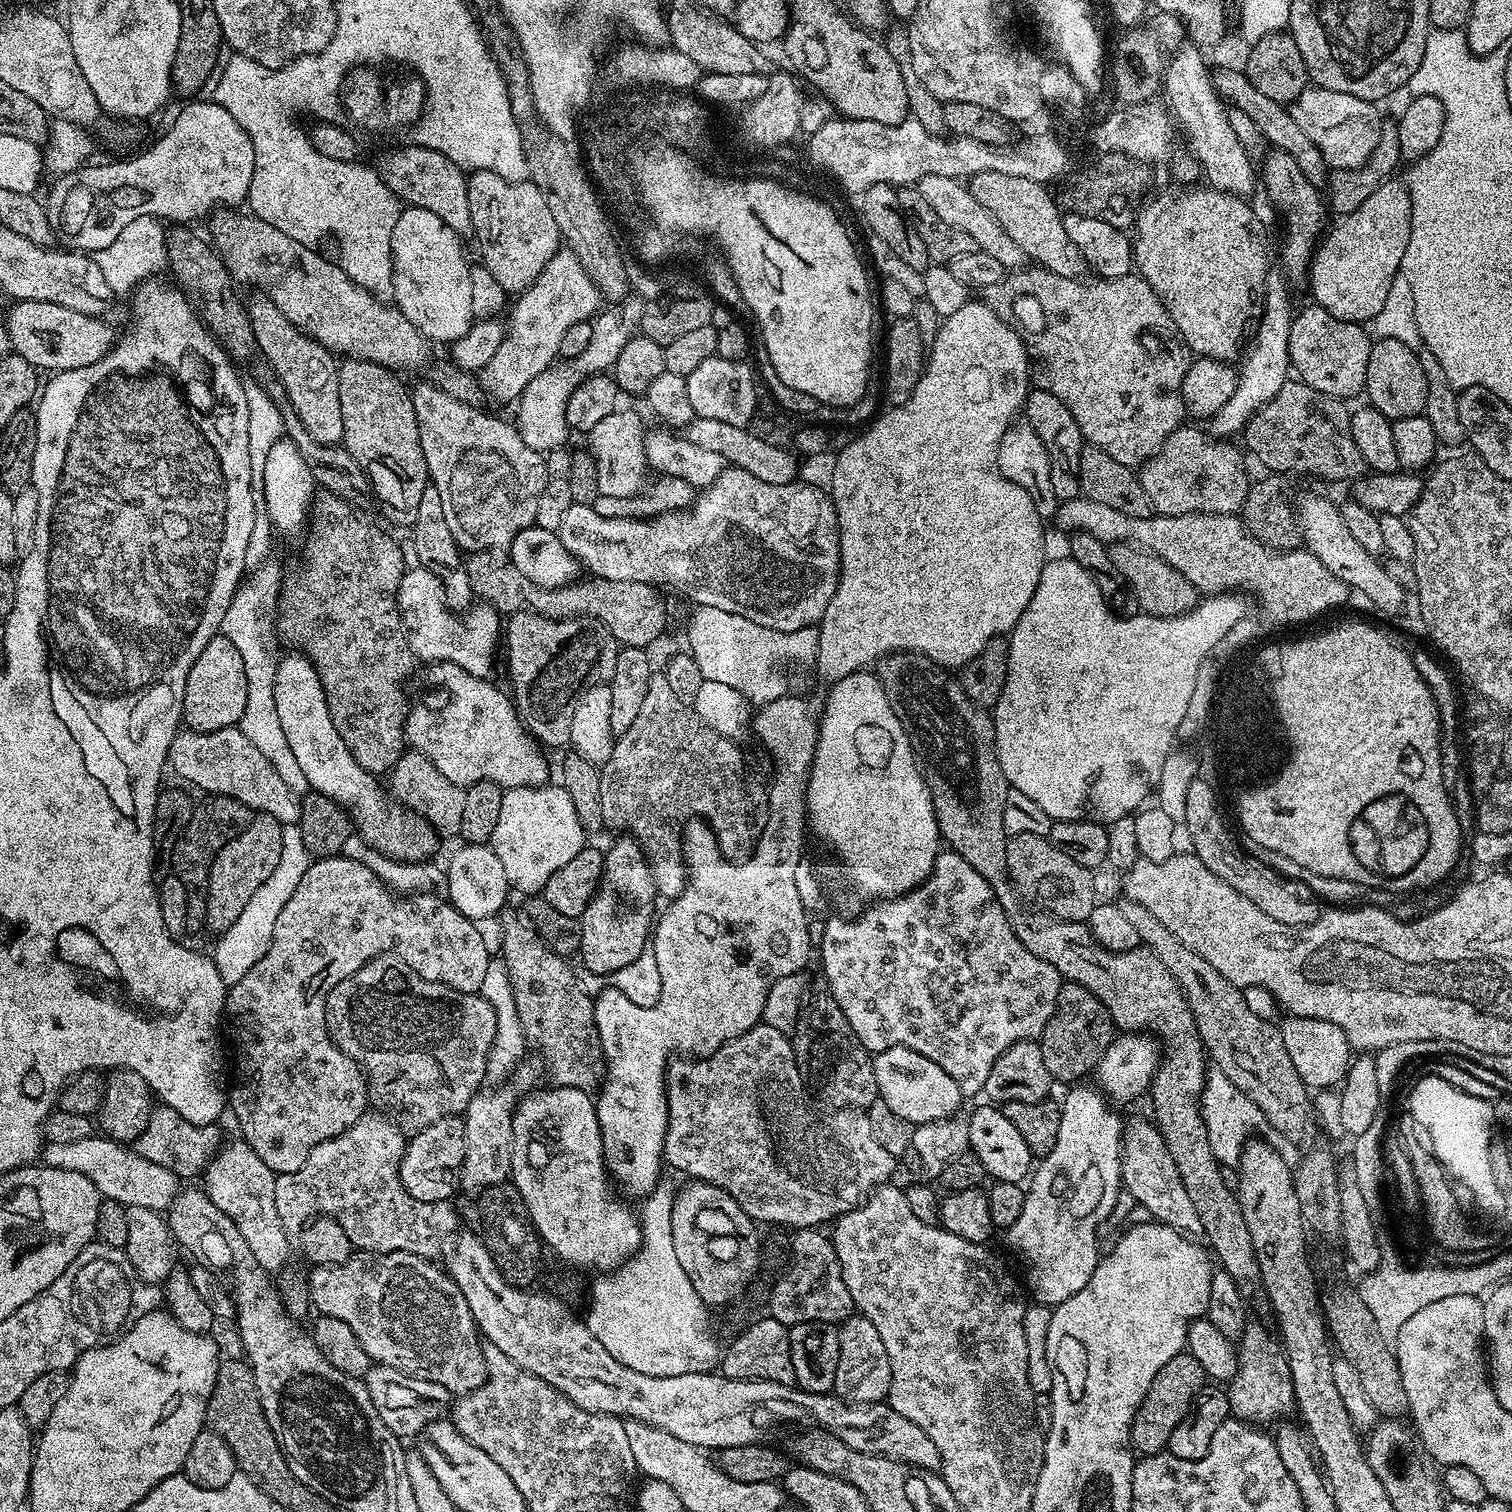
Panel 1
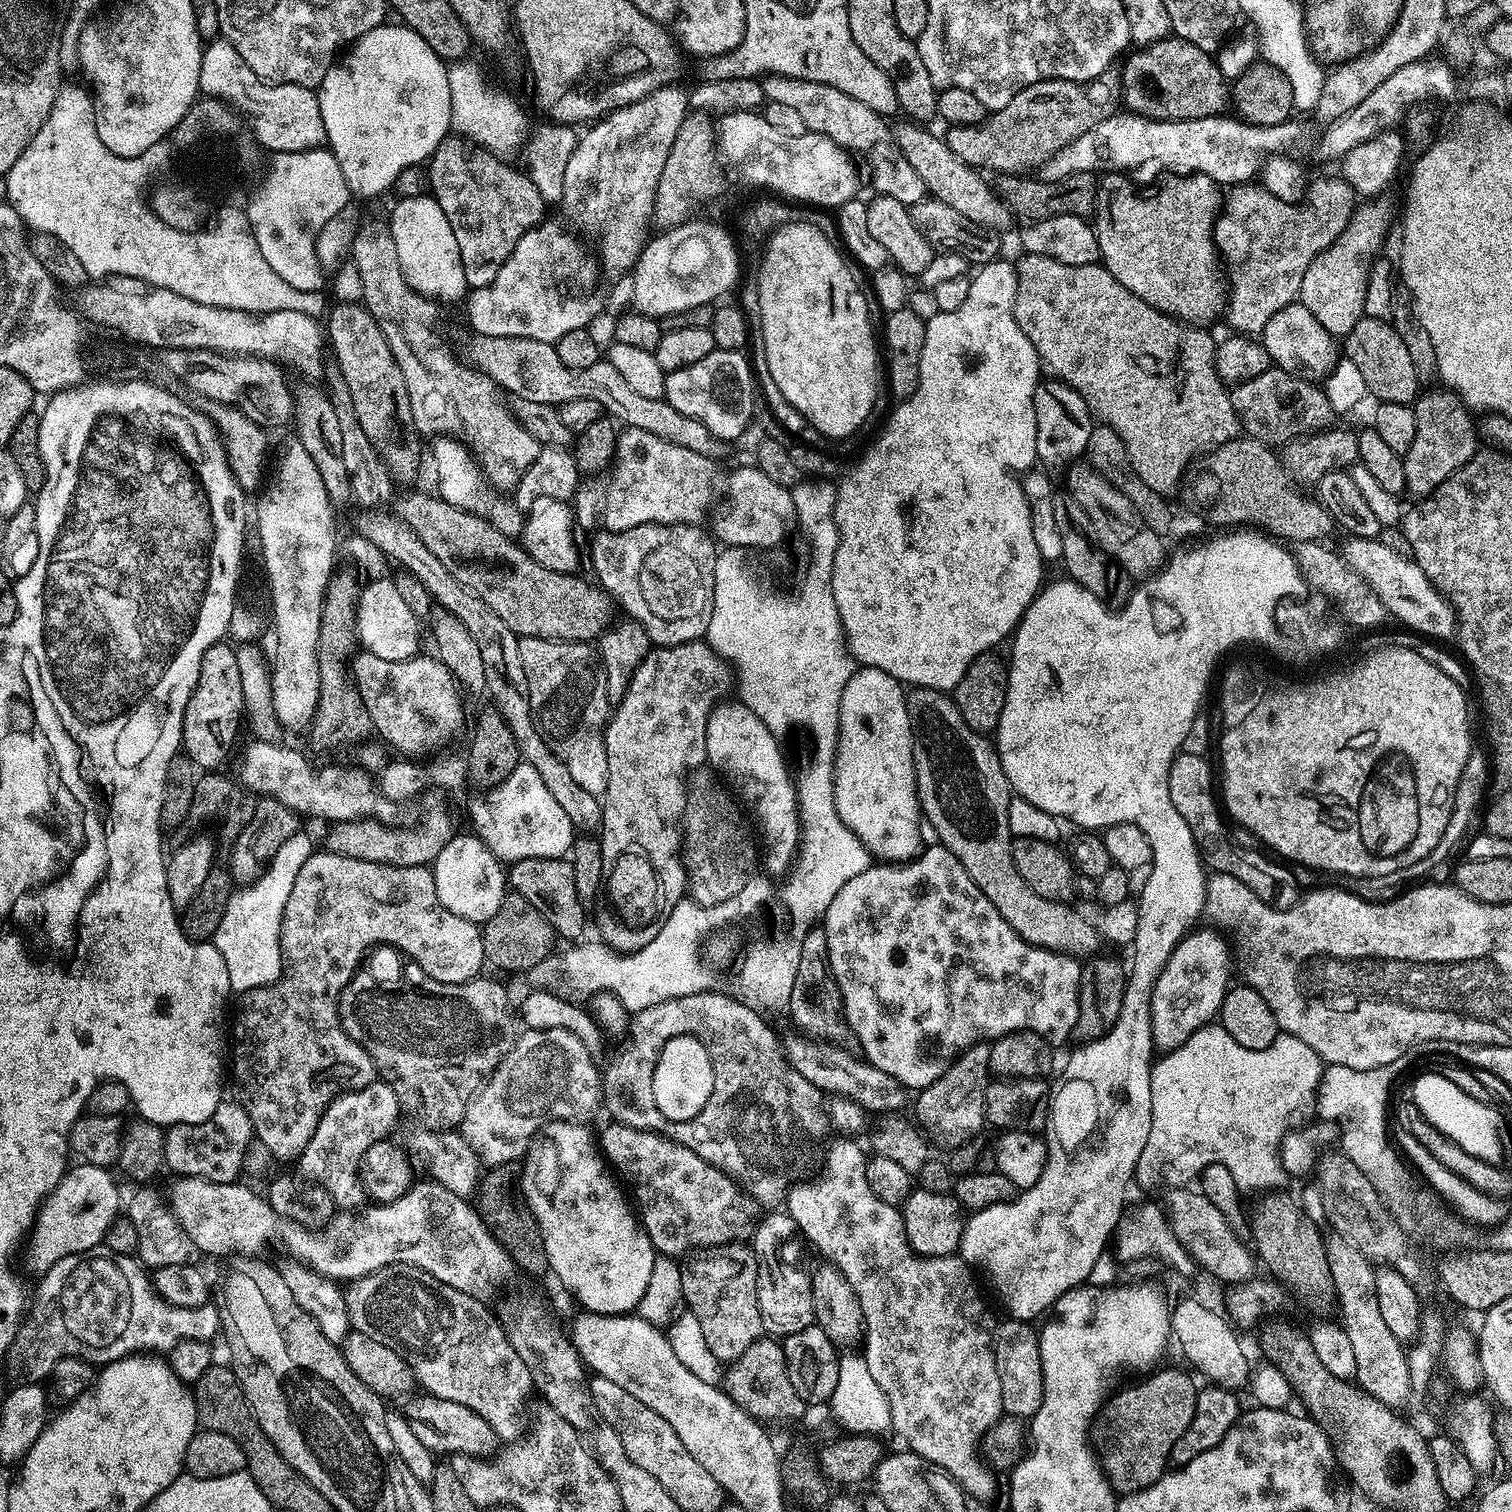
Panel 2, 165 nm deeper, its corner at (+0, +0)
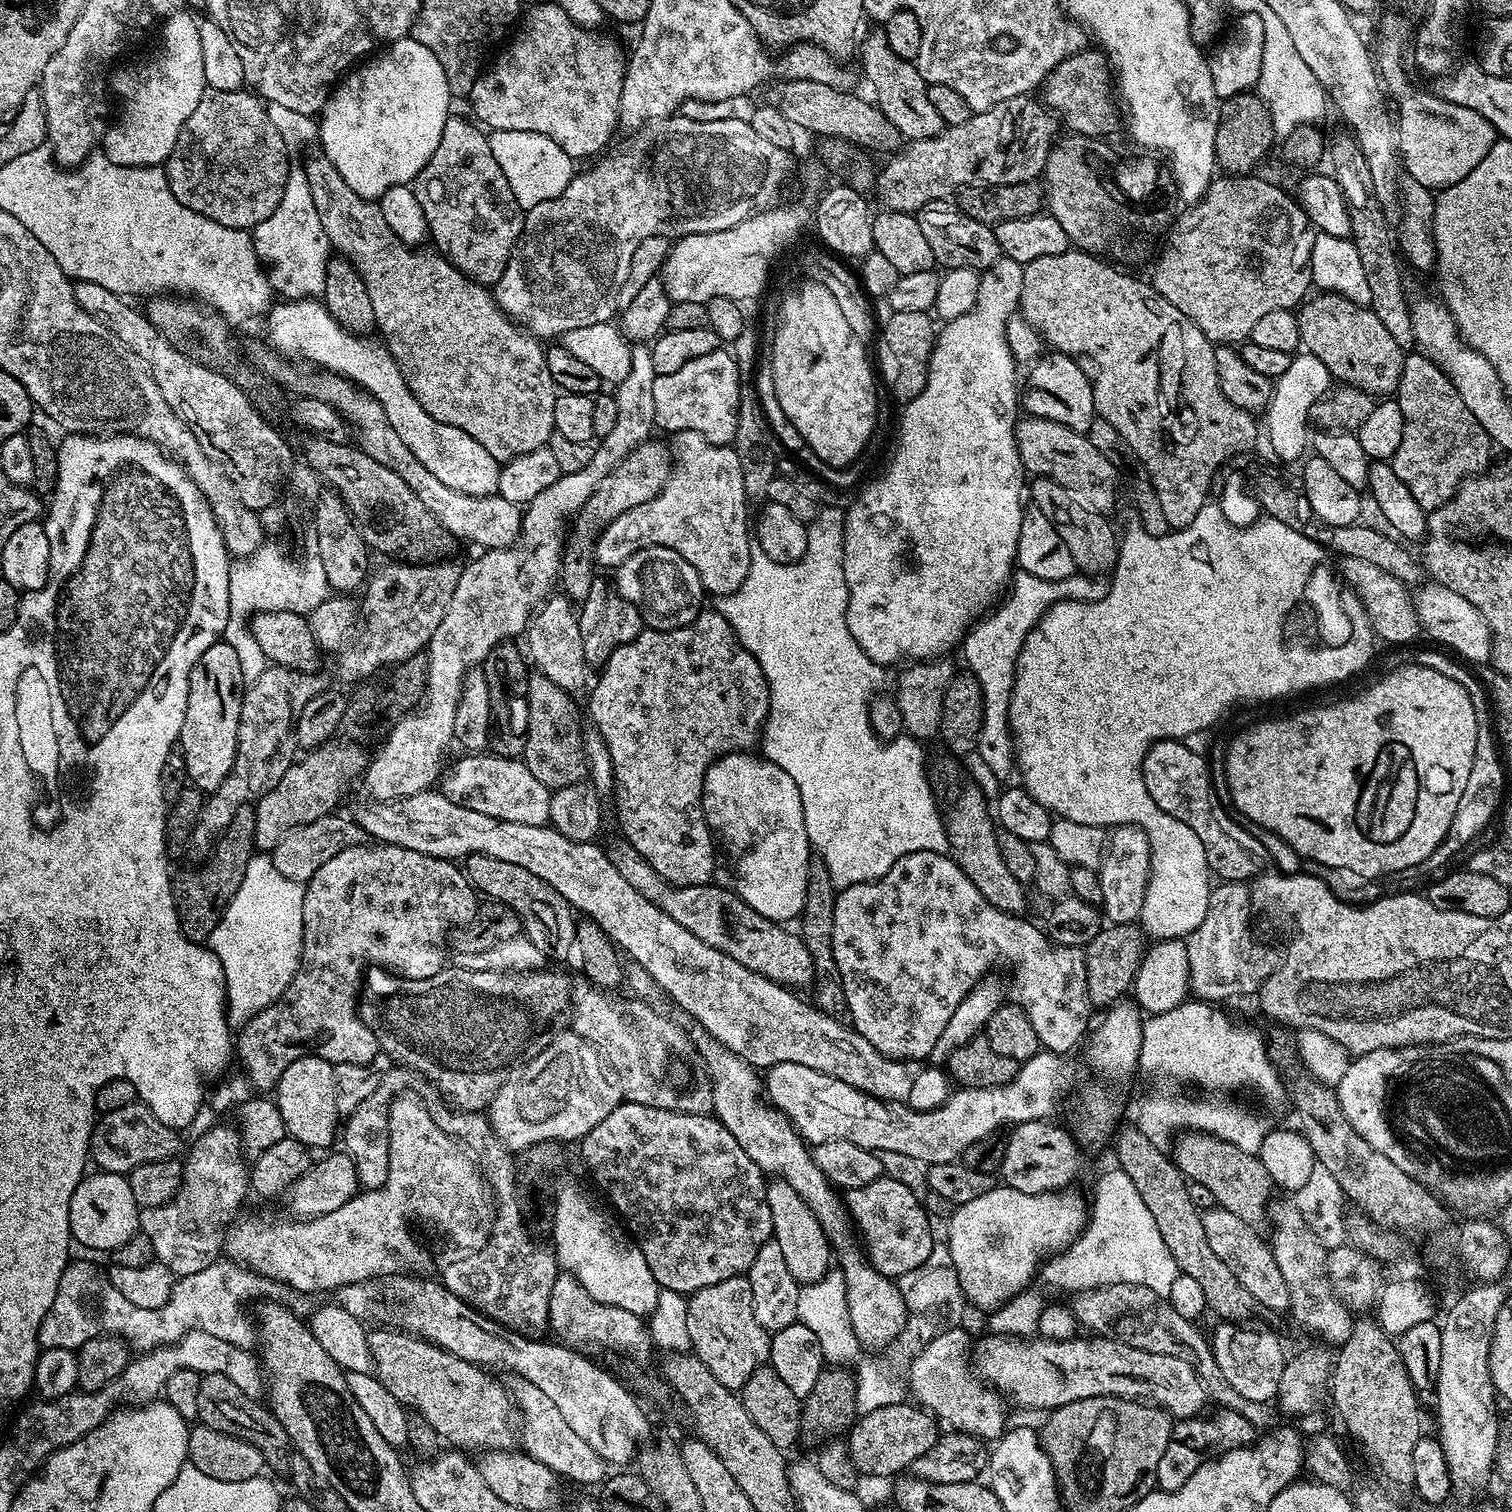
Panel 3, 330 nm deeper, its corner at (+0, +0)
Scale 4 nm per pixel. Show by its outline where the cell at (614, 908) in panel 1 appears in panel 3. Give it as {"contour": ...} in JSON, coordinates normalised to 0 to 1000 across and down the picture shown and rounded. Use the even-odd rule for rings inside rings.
{"contour":[[[476,403],[464,404],[463,407],[458,413],[454,413],[446,417],[435,417],[435,415],[427,415],[425,418],[422,419],[422,422],[417,423],[414,427],[409,427],[406,433],[398,440],[397,448],[394,450],[394,453],[392,455],[392,461],[389,463],[389,471],[392,473],[394,483],[397,485],[397,487],[401,491],[403,496],[403,504],[406,509],[407,520],[406,527],[407,526],[407,534],[410,536],[410,548],[412,552],[423,563],[423,568],[430,570],[438,581],[440,581],[448,586],[462,586],[468,585],[472,581],[471,576],[474,574],[474,561],[472,558],[472,551],[466,542],[466,536],[463,532],[464,528],[464,517],[467,515],[467,509],[474,500],[479,500],[483,497],[493,497],[503,491],[505,478],[508,474],[508,468],[509,467],[509,456],[507,451],[507,446],[504,446],[504,440],[491,427],[491,425],[485,419],[483,411],[478,409]]]}

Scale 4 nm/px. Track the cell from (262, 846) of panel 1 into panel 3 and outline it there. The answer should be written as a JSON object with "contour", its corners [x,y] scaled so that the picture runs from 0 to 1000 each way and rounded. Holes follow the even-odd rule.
{"contour":[[[220,488],[215,492],[210,492],[201,501],[200,499],[191,507],[184,519],[173,526],[168,532],[169,560],[179,562],[192,549],[210,544],[210,541],[219,540],[223,536],[225,528],[233,515],[237,514],[243,507],[245,502],[241,493],[235,492],[229,488]]]}

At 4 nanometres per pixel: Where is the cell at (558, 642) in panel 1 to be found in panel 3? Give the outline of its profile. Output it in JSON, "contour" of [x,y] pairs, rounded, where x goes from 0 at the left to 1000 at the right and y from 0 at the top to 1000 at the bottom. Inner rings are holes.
{"contour":[[[353,446],[349,452],[349,484],[345,499],[347,507],[364,522],[374,521],[384,515],[386,504],[386,485],[379,461],[360,447]]]}

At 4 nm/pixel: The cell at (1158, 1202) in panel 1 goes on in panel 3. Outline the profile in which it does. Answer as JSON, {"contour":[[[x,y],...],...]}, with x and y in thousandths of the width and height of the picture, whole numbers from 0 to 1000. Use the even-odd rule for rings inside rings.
{"contour":[[[802,798],[795,804],[795,811],[798,813],[798,821],[813,837],[813,841],[816,842],[816,845],[827,853],[829,860],[831,863],[839,865],[841,868],[847,868],[854,863],[853,853],[851,845],[848,845],[848,840],[845,840],[845,835],[843,832],[839,821],[833,817],[831,813],[827,810],[821,808],[817,803],[813,803],[813,800],[806,798]]]}

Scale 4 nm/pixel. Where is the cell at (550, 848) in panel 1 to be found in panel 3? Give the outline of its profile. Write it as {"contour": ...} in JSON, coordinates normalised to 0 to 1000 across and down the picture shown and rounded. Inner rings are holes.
{"contour":[[[307,499],[307,501],[300,507],[299,509],[294,510],[292,513],[292,523],[298,530],[303,530],[303,533],[308,533],[311,536],[316,536],[316,538],[324,538],[330,542],[335,544],[345,544],[348,546],[362,546],[364,538],[364,528],[365,524],[351,509],[347,507],[346,502],[337,502],[335,500],[329,499]]]}

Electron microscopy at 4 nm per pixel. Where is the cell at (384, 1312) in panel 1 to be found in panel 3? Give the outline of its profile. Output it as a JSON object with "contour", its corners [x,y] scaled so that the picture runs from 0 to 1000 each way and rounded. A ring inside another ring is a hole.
{"contour":[[[343,911],[338,914],[339,915],[337,915],[337,923],[340,927],[341,933],[345,940],[346,960],[358,967],[358,970],[364,970],[364,972],[366,972],[368,976],[374,979],[396,982],[401,976],[399,965],[393,959],[390,959],[390,956],[388,956],[388,954],[382,951],[382,948],[380,948],[380,945],[375,942],[374,938],[372,938],[369,930],[366,930],[366,926],[358,922],[356,917]]]}

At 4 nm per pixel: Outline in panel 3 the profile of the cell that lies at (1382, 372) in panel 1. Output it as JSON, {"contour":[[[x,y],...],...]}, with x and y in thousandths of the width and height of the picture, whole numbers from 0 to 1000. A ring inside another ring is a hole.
{"contour":[[[884,193],[870,195],[873,196],[863,198],[857,206],[860,228],[876,240],[882,252],[905,259],[908,263],[920,263],[927,250],[930,235],[929,231],[922,226],[922,221],[914,216],[907,203],[893,200]]]}

